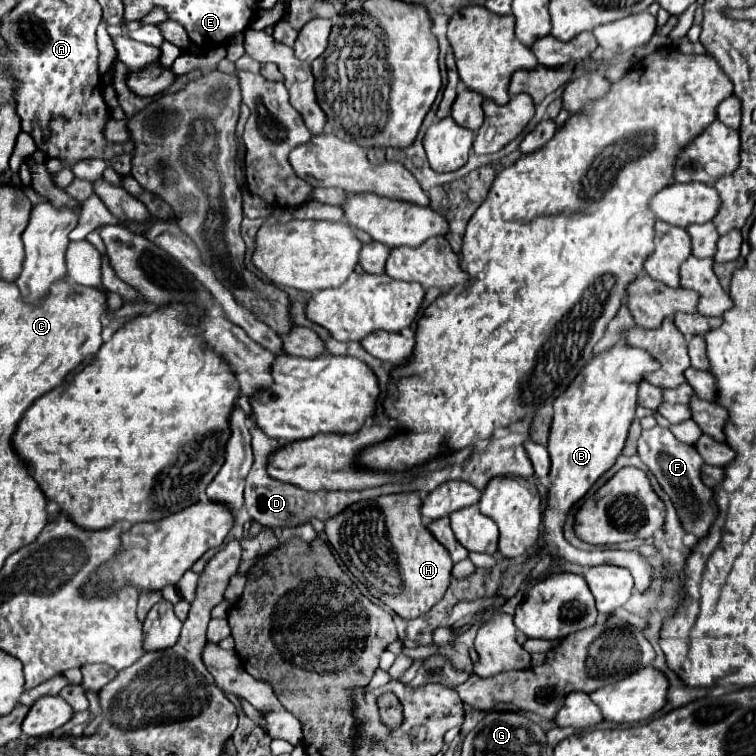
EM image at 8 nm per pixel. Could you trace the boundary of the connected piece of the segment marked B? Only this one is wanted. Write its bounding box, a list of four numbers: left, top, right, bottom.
[541,345,657,593]

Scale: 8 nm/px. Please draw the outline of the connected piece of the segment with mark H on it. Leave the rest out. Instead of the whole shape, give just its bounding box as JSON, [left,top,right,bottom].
[375,491,453,619]

